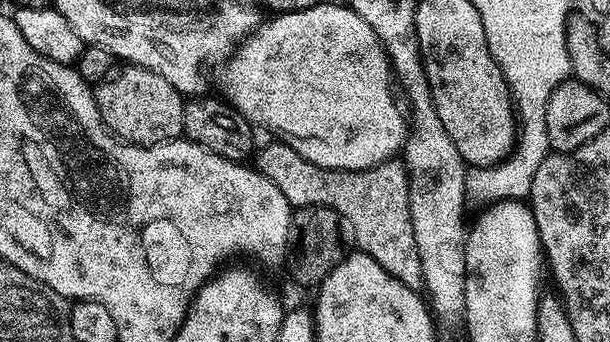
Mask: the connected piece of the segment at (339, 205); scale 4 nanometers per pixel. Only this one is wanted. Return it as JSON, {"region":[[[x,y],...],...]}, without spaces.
{"region":[[[271,140],[271,143],[262,150],[263,147],[257,154],[259,173],[265,175],[269,180],[273,180],[273,184],[277,184],[281,196],[285,196],[285,200],[289,200],[292,208],[301,206],[328,206],[333,208],[338,212],[340,219],[345,220],[349,230],[349,225],[351,225],[351,230],[355,233],[355,242],[359,245],[356,247],[362,253],[373,256],[373,260],[377,260],[377,264],[381,264],[381,268],[385,268],[385,272],[389,272],[389,276],[401,280],[401,284],[405,284],[409,289],[416,292],[424,289],[423,264],[419,259],[413,234],[413,220],[411,219],[413,182],[406,169],[400,163],[398,166],[398,161],[383,162],[382,165],[374,166],[371,170],[330,170],[305,160],[305,156],[293,152],[293,148],[289,148],[284,142],[278,140]]]}

